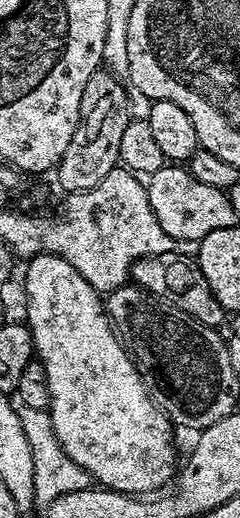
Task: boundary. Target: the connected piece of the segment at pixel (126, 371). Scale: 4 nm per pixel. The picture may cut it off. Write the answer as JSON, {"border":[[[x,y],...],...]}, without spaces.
{"border":[[[43,252],[39,256],[34,256],[32,260],[26,261],[25,268],[27,268],[27,273],[23,276],[23,288],[27,291],[25,324],[31,332],[34,355],[45,366],[45,374],[49,378],[49,390],[51,391],[49,411],[53,430],[57,434],[57,442],[61,442],[65,454],[69,454],[69,458],[73,458],[73,462],[77,462],[77,466],[84,468],[96,485],[110,488],[113,492],[128,492],[130,496],[137,496],[155,494],[168,487],[177,472],[177,464],[175,468],[175,440],[171,437],[173,425],[165,413],[152,402],[151,396],[143,384],[143,379],[139,376],[139,371],[135,369],[135,364],[131,360],[131,353],[127,351],[122,339],[117,335],[116,329],[111,323],[111,317],[105,311],[101,293],[93,286],[89,286],[89,282],[85,282],[85,278],[81,278],[81,274],[77,274],[77,270],[73,270],[73,266],[69,266],[69,262],[65,262],[65,258],[54,256],[48,252]]]}

